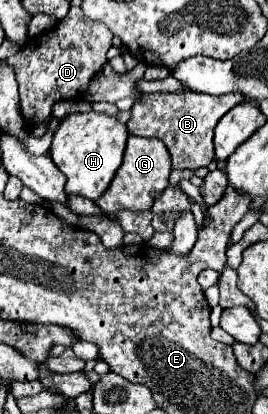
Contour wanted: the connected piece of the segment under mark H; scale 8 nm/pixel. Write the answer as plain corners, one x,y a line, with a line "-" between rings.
94,110
86,114
64,116
54,134
50,158
58,166
58,170
68,178
64,188
66,194
80,194
84,198
98,200
122,164
126,138
128,130
124,124
118,122
116,116
100,114

